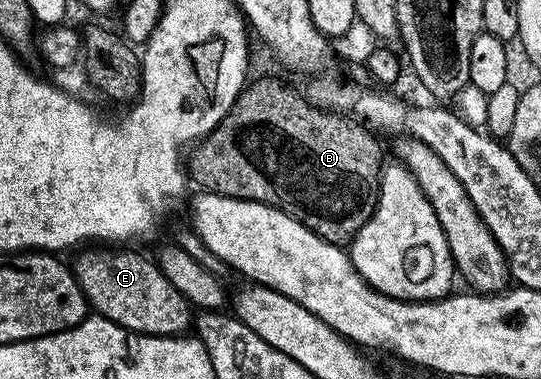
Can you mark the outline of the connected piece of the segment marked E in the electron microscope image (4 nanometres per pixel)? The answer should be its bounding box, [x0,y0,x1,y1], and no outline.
[72,250,192,336]

